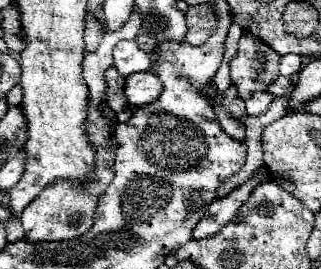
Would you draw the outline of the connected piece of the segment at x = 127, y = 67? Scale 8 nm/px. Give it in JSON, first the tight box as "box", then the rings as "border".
{"box":[113,40,151,74],"border":[[[121,40],[115,48],[113,48],[113,66],[123,74],[135,74],[135,72],[143,72],[143,70],[151,70],[151,56],[147,52],[143,52],[137,44],[137,40]]]}

